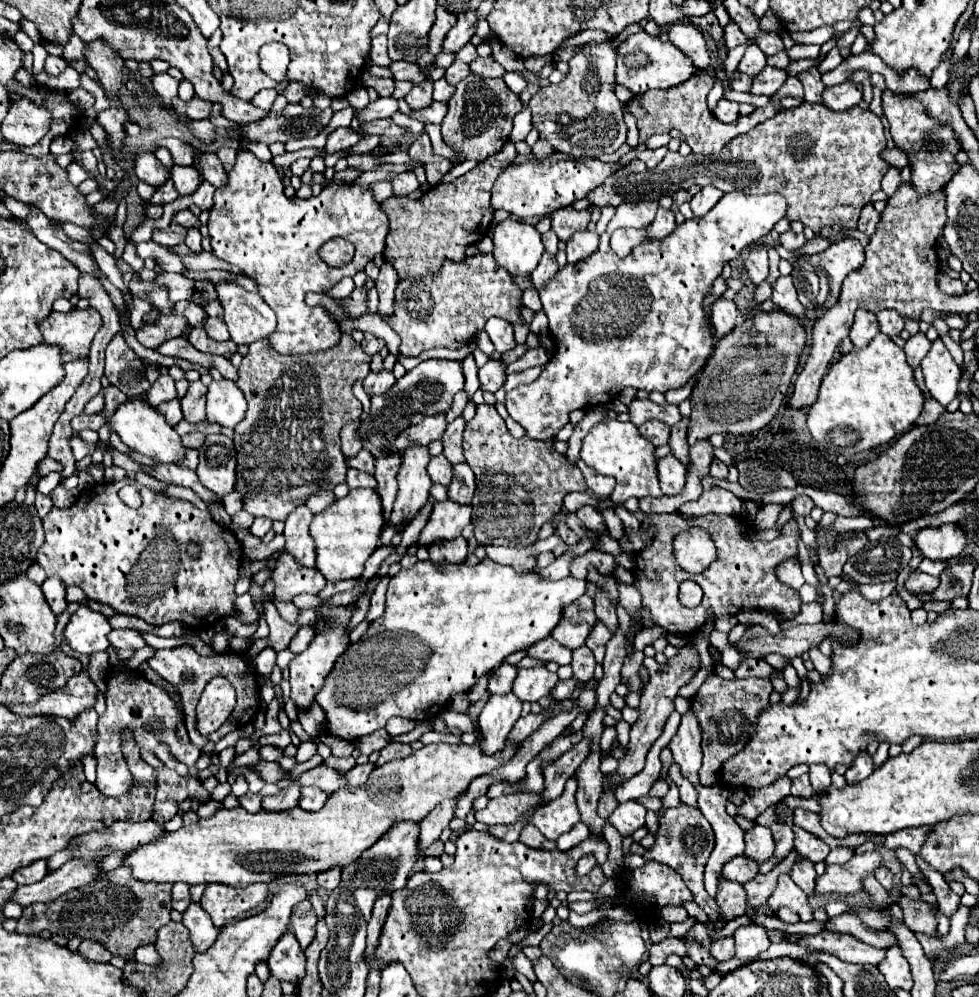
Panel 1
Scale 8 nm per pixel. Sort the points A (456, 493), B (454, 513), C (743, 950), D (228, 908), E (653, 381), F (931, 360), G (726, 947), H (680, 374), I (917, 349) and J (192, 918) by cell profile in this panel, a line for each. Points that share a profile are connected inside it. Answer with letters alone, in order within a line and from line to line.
A
B
C
D
E H
F
G
I
J

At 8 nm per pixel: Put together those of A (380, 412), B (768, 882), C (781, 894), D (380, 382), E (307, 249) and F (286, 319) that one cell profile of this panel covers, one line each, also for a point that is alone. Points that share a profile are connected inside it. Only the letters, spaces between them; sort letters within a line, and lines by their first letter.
A
B
C
D
E F

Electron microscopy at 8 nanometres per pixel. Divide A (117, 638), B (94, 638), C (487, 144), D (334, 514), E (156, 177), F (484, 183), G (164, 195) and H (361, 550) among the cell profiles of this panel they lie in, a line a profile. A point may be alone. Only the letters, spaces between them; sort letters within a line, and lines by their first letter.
A
B
C
D H
E
F
G

